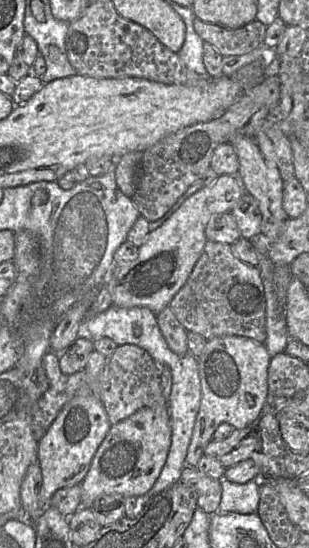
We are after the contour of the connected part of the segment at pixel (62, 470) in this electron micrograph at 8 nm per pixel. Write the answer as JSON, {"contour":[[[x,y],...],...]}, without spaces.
{"contour":[[[91,352],[84,368],[87,385],[64,405],[44,437],[38,441],[37,461],[42,473],[40,501],[43,508],[49,505],[57,490],[81,484],[90,469],[95,453],[112,426],[99,398],[99,377],[105,361],[106,357],[100,352]]]}

